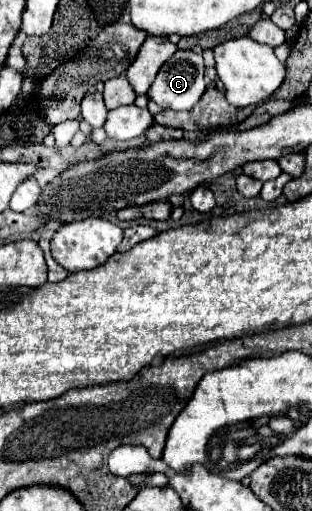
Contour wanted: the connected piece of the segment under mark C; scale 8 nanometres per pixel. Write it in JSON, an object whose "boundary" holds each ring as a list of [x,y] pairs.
{"boundary":[[[177,51],[163,63],[147,95],[163,109],[185,111],[195,107],[205,89],[203,57],[193,51]]]}

